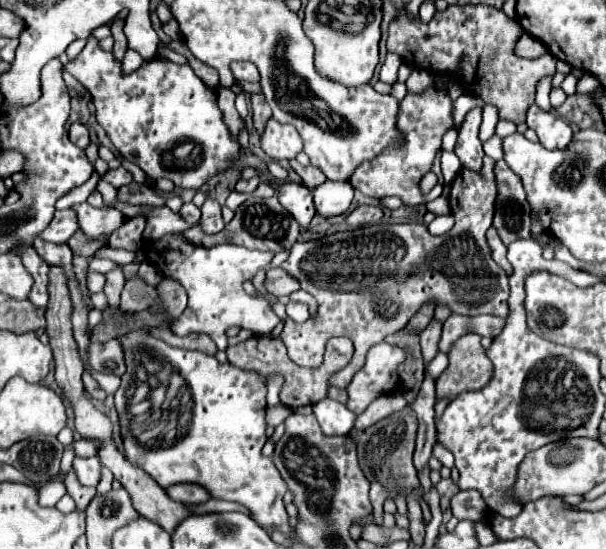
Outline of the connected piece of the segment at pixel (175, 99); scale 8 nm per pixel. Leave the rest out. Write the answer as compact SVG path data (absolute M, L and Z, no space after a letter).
M88 38L84 50L72 64L66 64L62 72L68 72L78 78L94 98L96 120L106 130L108 138L116 146L116 150L130 162L138 164L152 180L168 178L178 188L198 190L208 178L228 168L232 160L238 158L240 144L230 138L228 126L222 120L222 112L218 108L218 96L210 90L190 66L178 66L174 62L158 62L148 60L136 72L128 76L120 76L120 62L114 60L112 52L104 52L98 46L96 38Z

